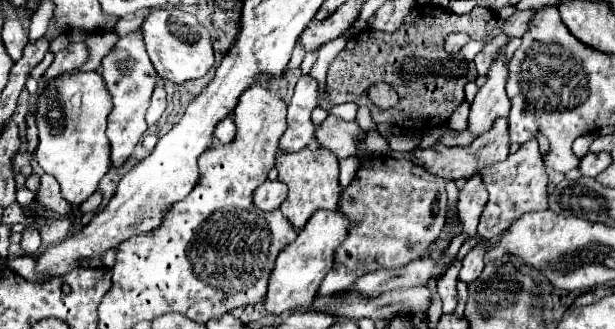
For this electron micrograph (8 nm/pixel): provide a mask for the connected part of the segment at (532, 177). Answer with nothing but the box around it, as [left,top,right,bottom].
[478,140,548,238]

